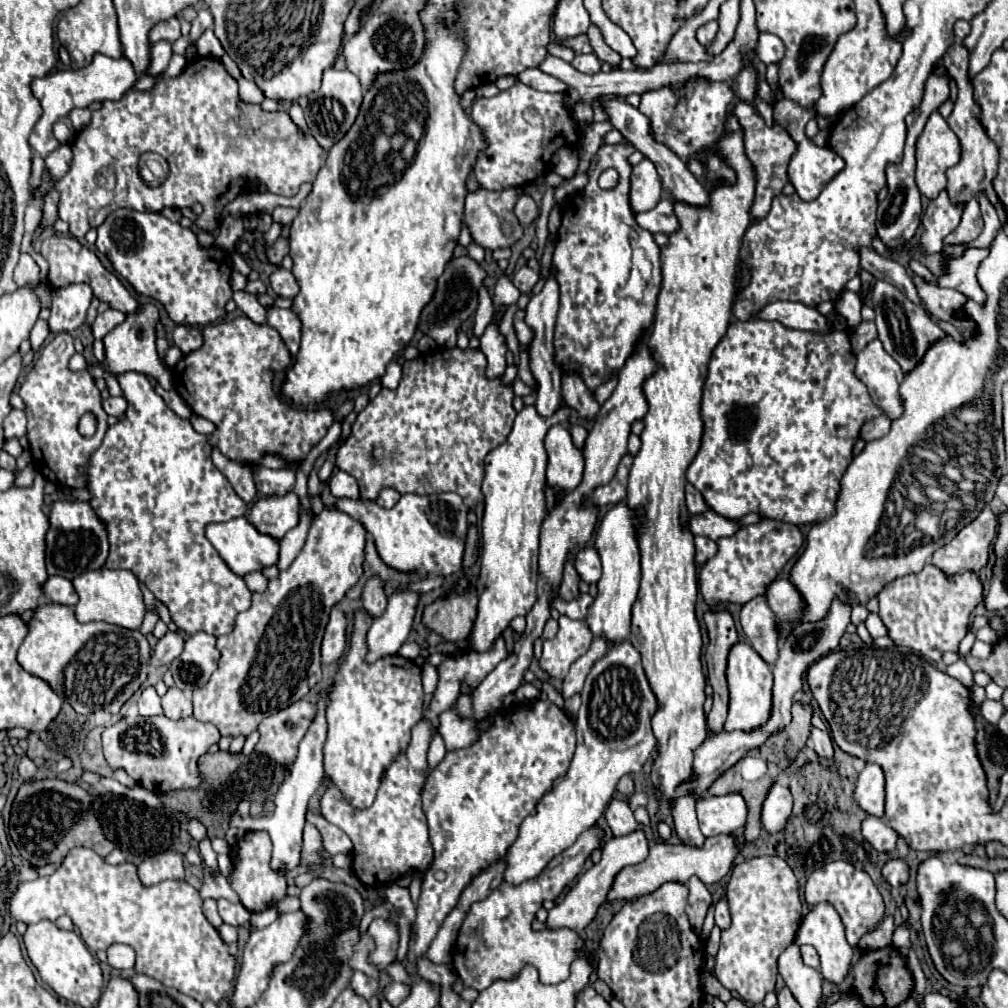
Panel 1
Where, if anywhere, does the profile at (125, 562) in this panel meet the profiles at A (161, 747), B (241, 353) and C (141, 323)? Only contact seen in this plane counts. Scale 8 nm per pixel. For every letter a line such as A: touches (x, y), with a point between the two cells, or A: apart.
A: apart
B: touches (208, 442)
C: touches (133, 371)

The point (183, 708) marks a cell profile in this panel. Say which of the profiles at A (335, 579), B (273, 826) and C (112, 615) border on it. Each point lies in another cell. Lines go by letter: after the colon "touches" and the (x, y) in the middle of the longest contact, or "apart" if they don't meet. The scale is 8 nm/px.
A: touches (192, 706)
B: apart
C: apart

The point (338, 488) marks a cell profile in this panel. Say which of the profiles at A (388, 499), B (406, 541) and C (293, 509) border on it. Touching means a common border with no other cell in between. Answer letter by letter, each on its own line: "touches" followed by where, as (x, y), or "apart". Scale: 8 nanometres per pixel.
A: apart
B: touches (348, 498)
C: apart

